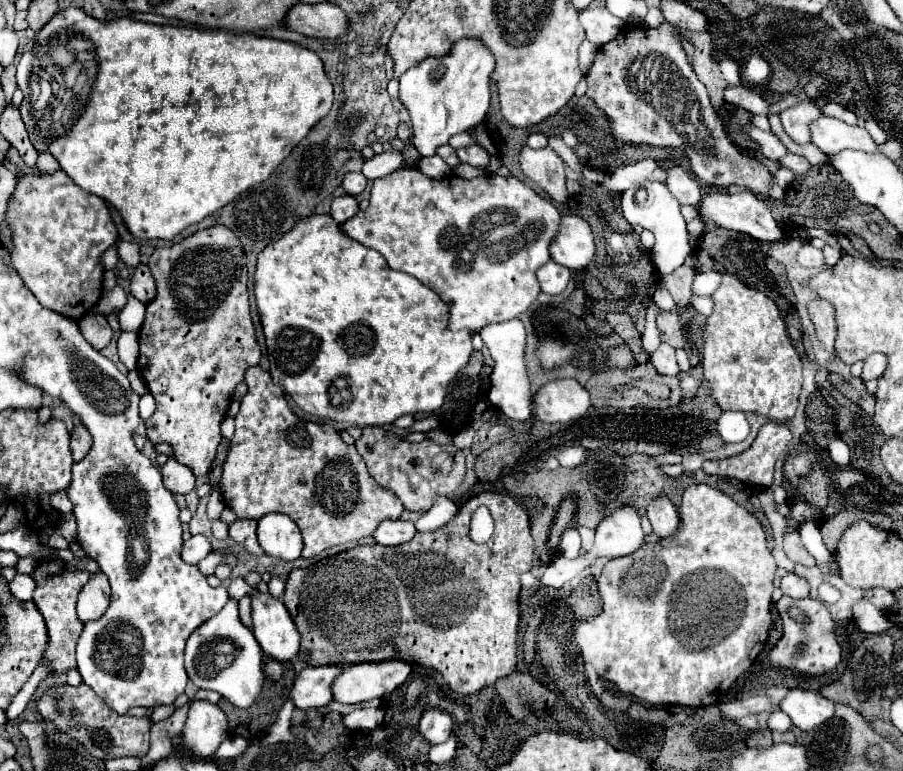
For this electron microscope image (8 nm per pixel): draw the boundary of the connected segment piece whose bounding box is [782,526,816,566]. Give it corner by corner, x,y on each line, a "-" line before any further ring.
786,528
784,532
784,552
788,554
788,558
800,566
814,566
816,560
812,558
812,554
802,546
800,542
800,536
798,536
798,530
796,528

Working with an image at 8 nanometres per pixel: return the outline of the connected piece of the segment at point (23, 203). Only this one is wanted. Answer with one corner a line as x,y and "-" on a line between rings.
56,172
54,176
28,174
18,182
8,202
8,222
14,232
12,266
16,268
24,284
32,290
32,294
38,298
38,302
72,320
78,320
86,312
90,312
90,308
96,306
102,294
104,268
100,264
100,256
118,240
118,232
110,218
106,202
100,196
76,186
66,176
66,172

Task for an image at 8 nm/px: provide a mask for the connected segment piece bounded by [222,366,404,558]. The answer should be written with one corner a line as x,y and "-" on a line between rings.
260,366
246,370
248,392
242,398
240,410
234,416
236,432
230,442
230,452
222,472
222,492
230,508
236,510
238,518
262,518
268,512
282,512
294,518
298,524
304,548
302,558
312,558
322,550
338,544
356,542
370,536
382,520
400,518
404,506
398,496
382,486
368,474
362,456
354,444
344,444
338,430
330,424
304,422
288,406
282,386
272,382
272,376

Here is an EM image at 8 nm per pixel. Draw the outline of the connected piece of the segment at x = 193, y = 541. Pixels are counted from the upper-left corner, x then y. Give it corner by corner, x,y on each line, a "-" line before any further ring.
190,536
182,546
182,560
188,564
198,564
212,550
210,540
206,536

